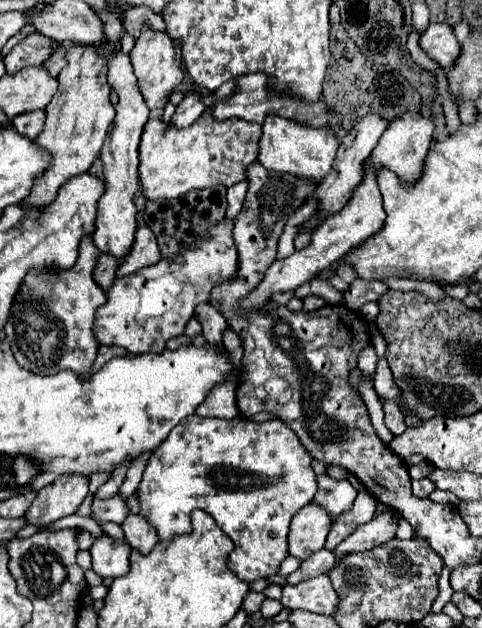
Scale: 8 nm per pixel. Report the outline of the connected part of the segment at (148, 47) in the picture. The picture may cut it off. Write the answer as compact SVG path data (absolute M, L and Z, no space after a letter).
M148 24L144 26L140 38L136 40L136 46L130 52L130 60L138 78L138 88L144 94L144 100L148 104L150 110L158 110L164 108L164 104L168 102L168 94L182 82L184 74L182 74L182 56L180 50L176 50L176 42L158 30L152 30Z

